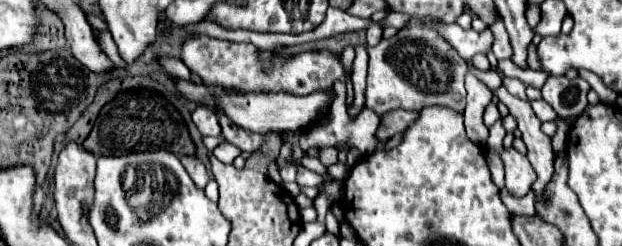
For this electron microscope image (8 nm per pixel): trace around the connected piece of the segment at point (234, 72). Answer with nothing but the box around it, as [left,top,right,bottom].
[182,34,344,96]

